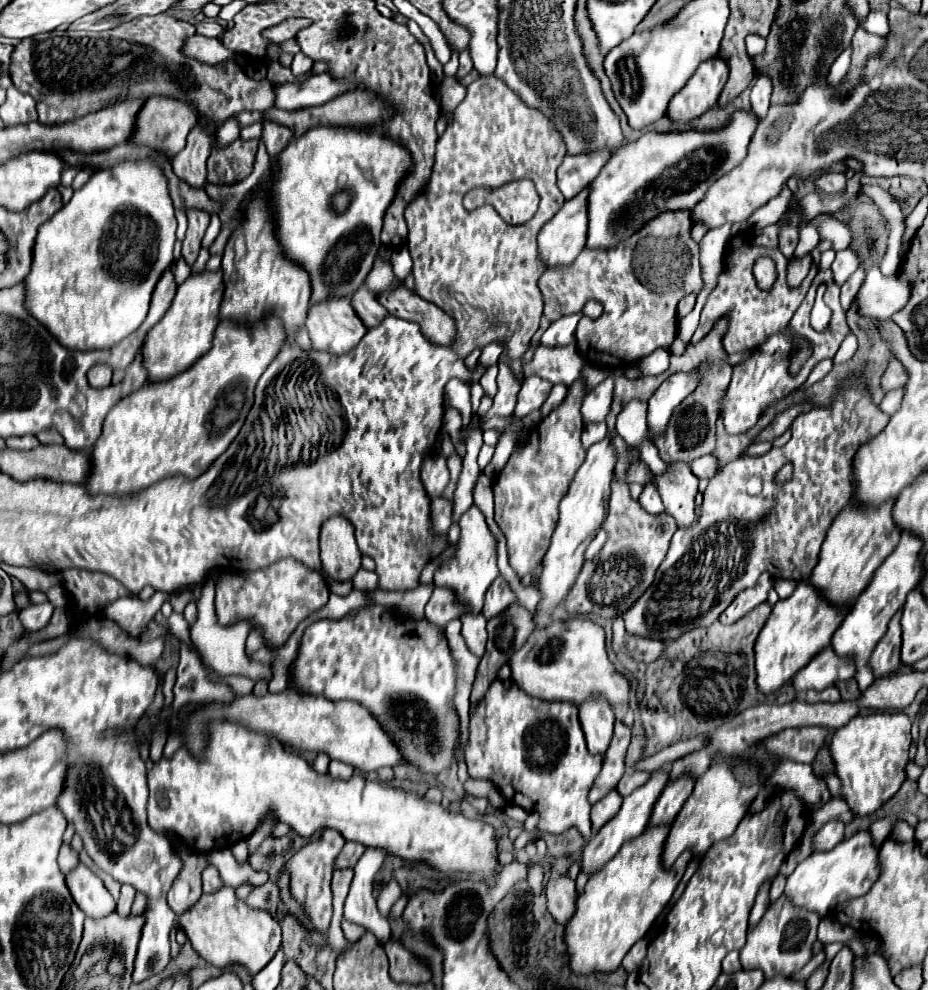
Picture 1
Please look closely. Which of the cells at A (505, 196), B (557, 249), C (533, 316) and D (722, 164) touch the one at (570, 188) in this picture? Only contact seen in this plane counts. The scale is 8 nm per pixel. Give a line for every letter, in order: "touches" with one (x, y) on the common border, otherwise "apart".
A: apart
B: touches (577, 193)
C: touches (555, 179)
D: touches (601, 169)

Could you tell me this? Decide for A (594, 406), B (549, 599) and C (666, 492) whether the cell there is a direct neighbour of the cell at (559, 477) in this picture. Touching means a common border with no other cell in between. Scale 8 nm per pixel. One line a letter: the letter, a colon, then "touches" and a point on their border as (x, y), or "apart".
A: touches (580, 410)
B: touches (559, 505)
C: apart

